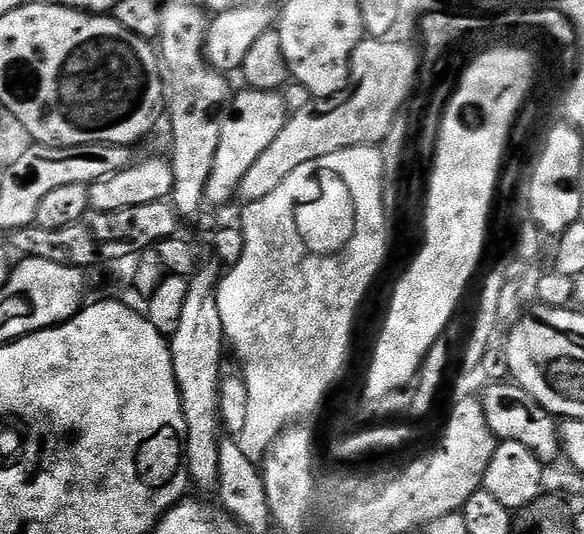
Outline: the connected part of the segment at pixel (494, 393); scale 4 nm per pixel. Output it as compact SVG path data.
M489 383L479 397L487 427L491 427L498 442L514 441L523 443L542 463L549 463L562 456L561 434L558 418L543 408L538 401L531 399L527 391L516 383Z

